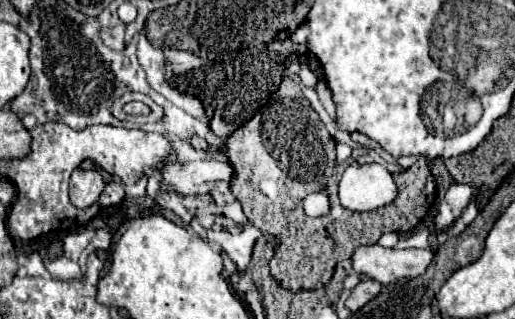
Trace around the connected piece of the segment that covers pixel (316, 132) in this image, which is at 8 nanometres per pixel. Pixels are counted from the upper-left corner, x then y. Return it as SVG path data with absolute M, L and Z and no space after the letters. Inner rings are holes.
M291 78L281 80L271 100L245 126L231 134L225 148L225 156L235 168L231 190L243 204L245 216L263 234L279 240L279 248L269 262L271 274L279 286L293 292L325 286L333 276L339 256L350 259L357 246L375 244L385 232L401 234L415 228L435 202L435 180L427 160L419 158L409 170L395 176L399 194L391 204L371 212L343 210L337 198L339 170L343 168L335 164L335 140ZM325 182L331 194L331 212L321 218L309 218L303 214L301 202ZM405 196L415 202L415 218L405 208Z

